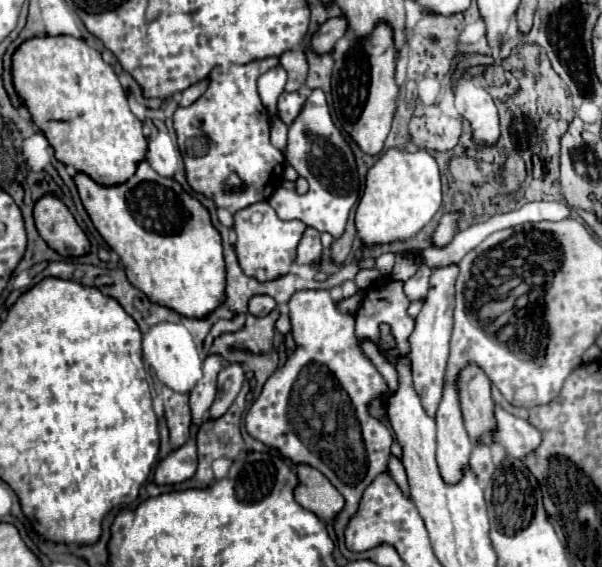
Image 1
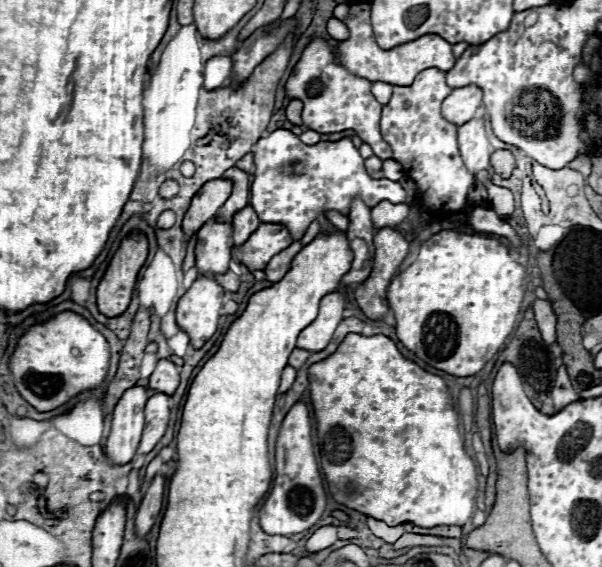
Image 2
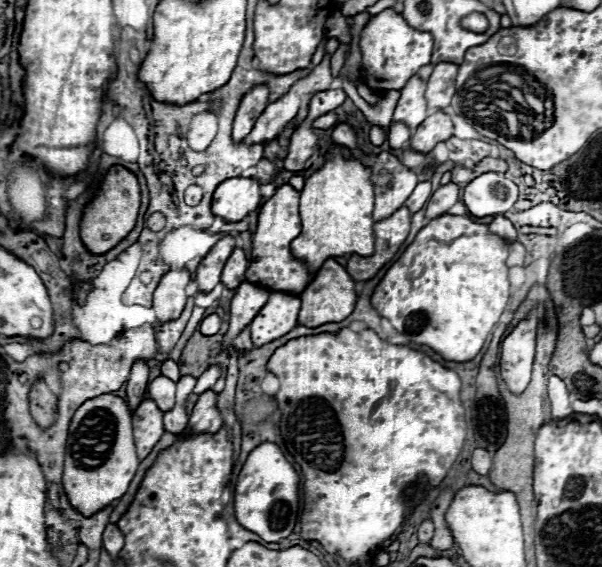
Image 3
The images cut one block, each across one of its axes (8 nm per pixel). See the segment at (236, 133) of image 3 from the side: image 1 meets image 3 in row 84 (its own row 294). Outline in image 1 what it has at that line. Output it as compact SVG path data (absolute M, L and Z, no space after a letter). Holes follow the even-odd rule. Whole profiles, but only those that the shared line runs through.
M266 294L252 296L250 302L248 302L248 310L250 310L250 314L254 314L254 316L266 316L266 314L270 314L274 308L276 308L274 298L270 298L270 296L266 296Z

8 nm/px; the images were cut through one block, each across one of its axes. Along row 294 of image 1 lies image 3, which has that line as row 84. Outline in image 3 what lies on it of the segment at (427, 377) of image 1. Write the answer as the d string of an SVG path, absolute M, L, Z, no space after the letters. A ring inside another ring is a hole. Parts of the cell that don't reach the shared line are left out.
M442 62L442 64L434 66L434 72L432 72L432 76L428 80L428 86L426 86L428 108L446 108L446 106L450 106L450 100L456 92L456 88L454 88L456 74L458 74L456 64Z

